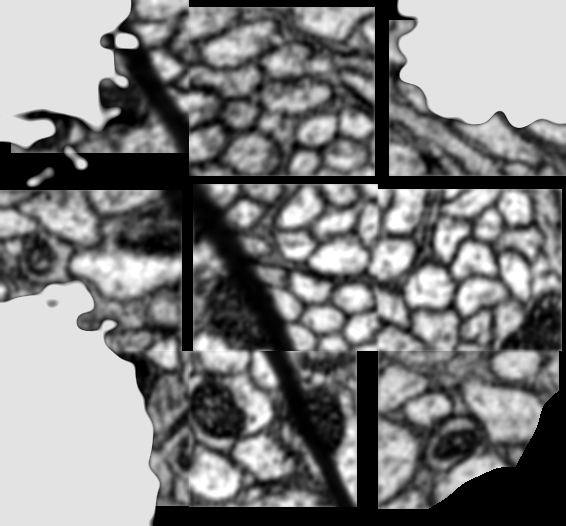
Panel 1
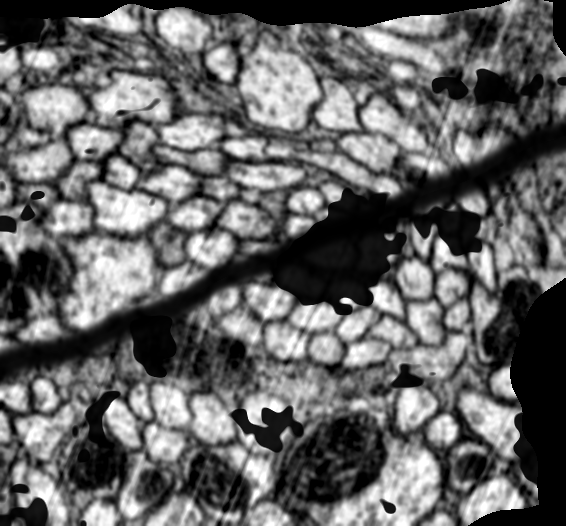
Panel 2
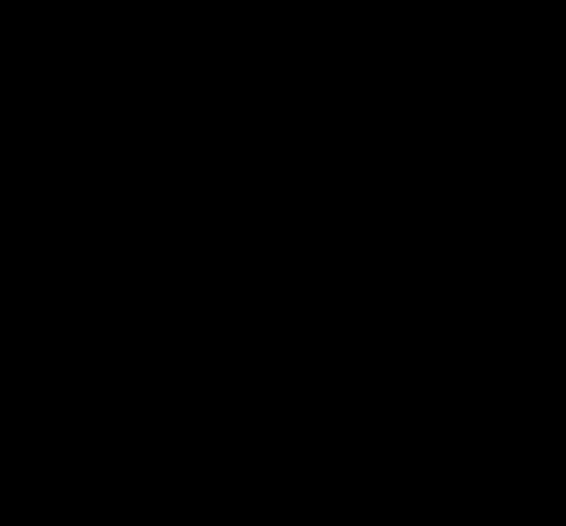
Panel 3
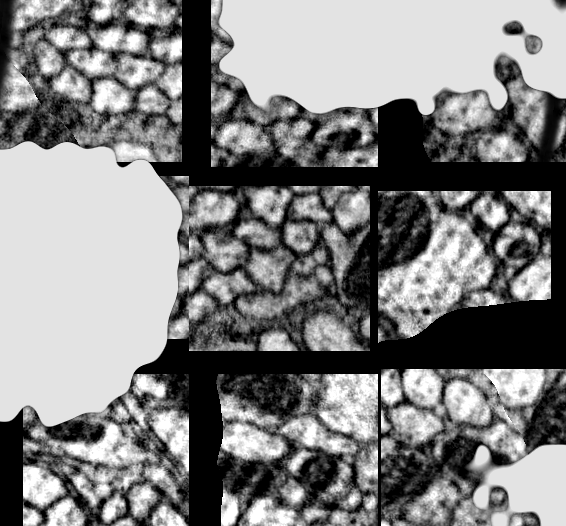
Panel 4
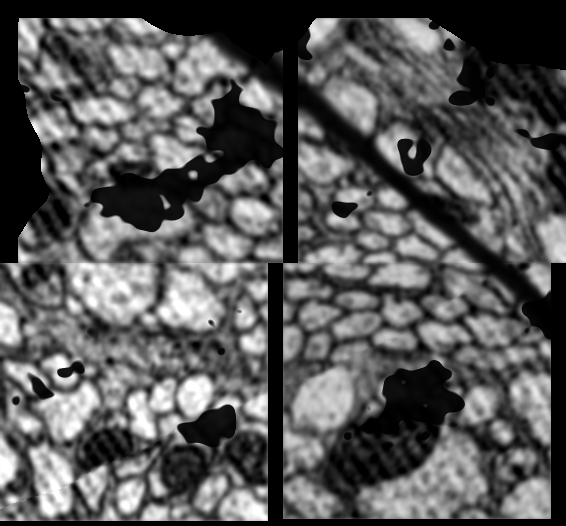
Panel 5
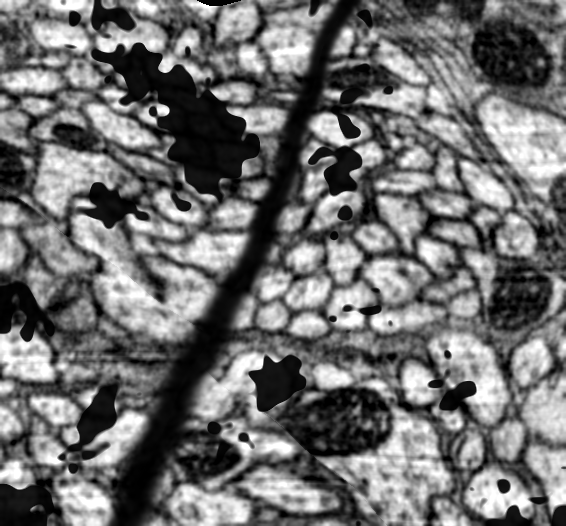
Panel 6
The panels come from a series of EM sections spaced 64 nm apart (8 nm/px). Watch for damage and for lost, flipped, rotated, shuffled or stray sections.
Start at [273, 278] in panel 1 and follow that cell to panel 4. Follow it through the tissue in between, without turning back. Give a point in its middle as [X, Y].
[65, 38]

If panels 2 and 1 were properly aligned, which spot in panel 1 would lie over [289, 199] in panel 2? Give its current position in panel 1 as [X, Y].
[296, 125]

